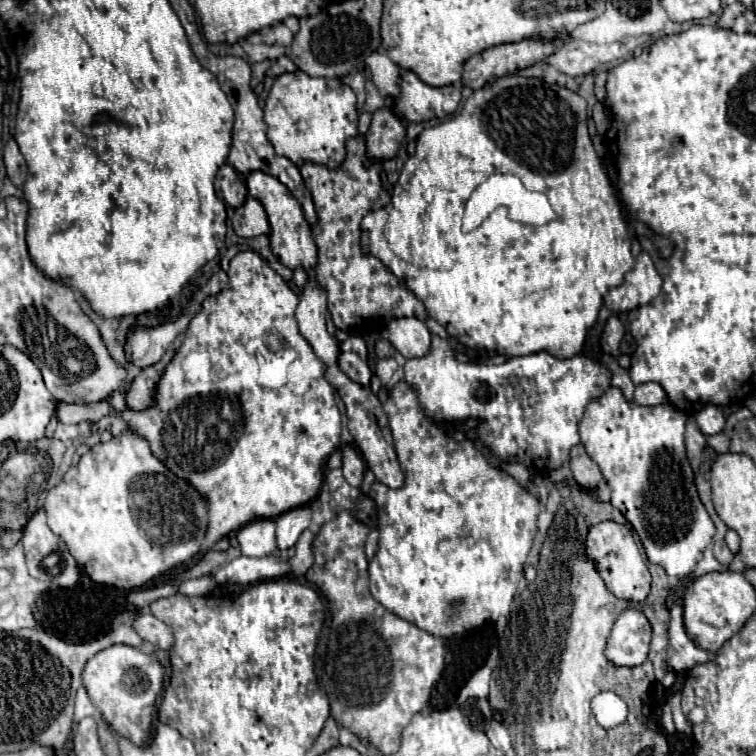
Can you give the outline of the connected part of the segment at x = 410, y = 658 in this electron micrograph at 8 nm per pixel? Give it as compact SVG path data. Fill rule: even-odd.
M343 510L335 520L325 522L315 536L313 554L315 564L305 574L309 582L317 584L321 592L331 598L333 622L329 632L329 652L325 660L325 670L321 684L327 690L331 700L331 716L339 726L353 732L357 738L373 744L381 754L393 754L399 750L399 738L403 728L411 722L411 718L421 712L421 708L429 702L431 688L441 676L443 670L443 654L445 646L441 638L427 634L415 624L395 616L385 610L373 596L369 594L369 576L367 576L367 554L365 540L369 534L369 526L359 522L353 512Z

